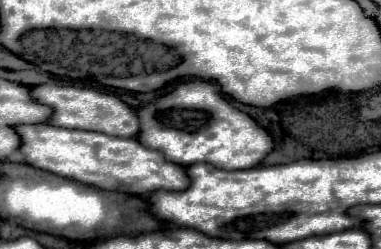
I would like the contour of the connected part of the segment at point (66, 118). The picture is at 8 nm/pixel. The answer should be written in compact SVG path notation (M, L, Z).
M74 84L36 85L32 87L32 95L36 101L50 105L54 109L54 115L50 119L50 125L66 127L66 129L86 129L86 131L100 131L106 135L116 137L136 137L136 115L132 115L132 107L126 105L122 99L110 93L102 93L96 89L82 89Z

